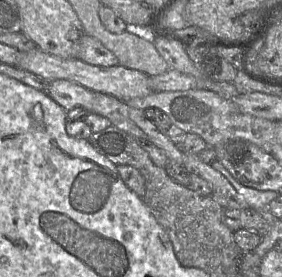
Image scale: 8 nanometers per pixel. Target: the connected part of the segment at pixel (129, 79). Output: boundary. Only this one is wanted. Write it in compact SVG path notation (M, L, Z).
M38 48L22 52L17 67L39 76L44 81L58 79L69 80L80 84L92 92L108 94L124 102L132 98L140 98L152 93L152 89L149 86L149 76L141 71L121 65L111 67L91 65L78 58L60 58L42 52Z

